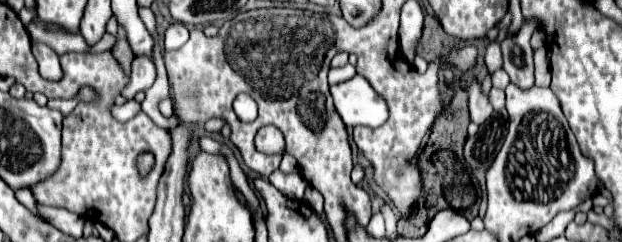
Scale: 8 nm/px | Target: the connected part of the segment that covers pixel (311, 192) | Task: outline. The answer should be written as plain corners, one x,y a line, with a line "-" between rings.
308,187
308,189
306,189
306,195
304,195
304,201
312,207
312,211
316,211
318,215
322,215
322,205
324,205
324,199
322,199
322,195
318,193
318,189

